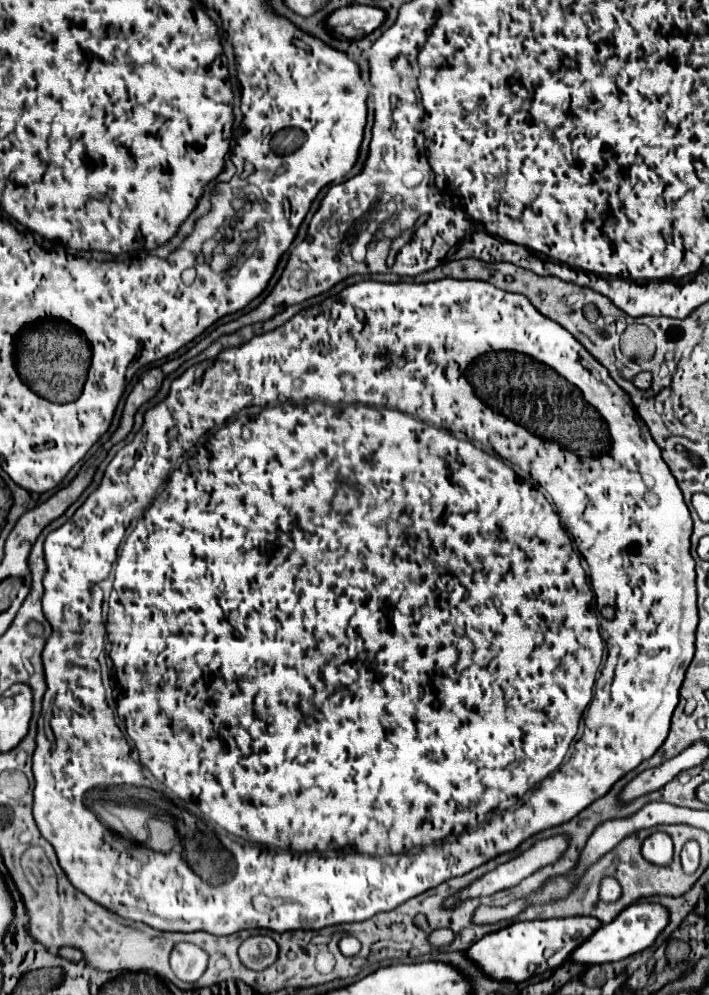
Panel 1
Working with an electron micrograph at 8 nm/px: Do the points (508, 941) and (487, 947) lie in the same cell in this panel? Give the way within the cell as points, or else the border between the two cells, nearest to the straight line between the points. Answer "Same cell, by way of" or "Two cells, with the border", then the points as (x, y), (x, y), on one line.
Same cell, by way of (499, 951)

